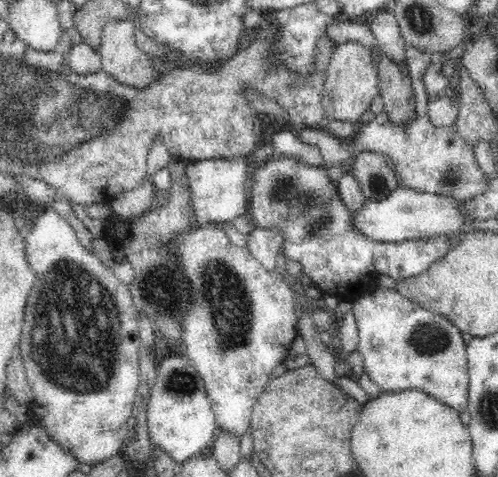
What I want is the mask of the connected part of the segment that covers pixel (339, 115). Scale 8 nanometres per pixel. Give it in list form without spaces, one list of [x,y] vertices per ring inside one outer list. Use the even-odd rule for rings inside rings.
[[[348,41],[337,43],[327,69],[322,104],[325,117],[342,122],[360,123],[360,116],[370,108],[374,97],[379,94],[378,66],[372,50],[362,43]]]

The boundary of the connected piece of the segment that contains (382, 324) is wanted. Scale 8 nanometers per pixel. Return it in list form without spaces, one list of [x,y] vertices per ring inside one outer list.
[[[374,288],[372,292],[359,296],[352,302],[352,309],[354,318],[356,319],[357,331],[359,334],[359,341],[357,351],[363,358],[363,372],[366,372],[368,376],[383,390],[386,392],[398,392],[408,389],[420,389],[427,392],[434,399],[439,400],[447,406],[452,406],[456,410],[468,409],[468,384],[469,374],[467,365],[467,344],[462,339],[462,331],[454,324],[452,324],[445,316],[438,314],[432,310],[424,308],[421,304],[408,300],[405,296],[402,296],[395,288]]]

